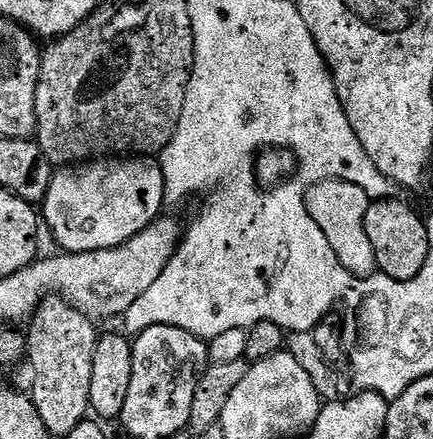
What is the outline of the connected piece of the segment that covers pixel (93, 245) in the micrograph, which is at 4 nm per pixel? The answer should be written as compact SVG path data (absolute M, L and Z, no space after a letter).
M131 156L129 158L99 158L85 164L62 166L55 171L48 186L48 194L40 205L40 216L50 227L54 240L63 253L91 252L108 250L136 238L140 230L148 227L153 220L163 215L162 203L167 203L166 187L162 165L157 159L148 156Z

